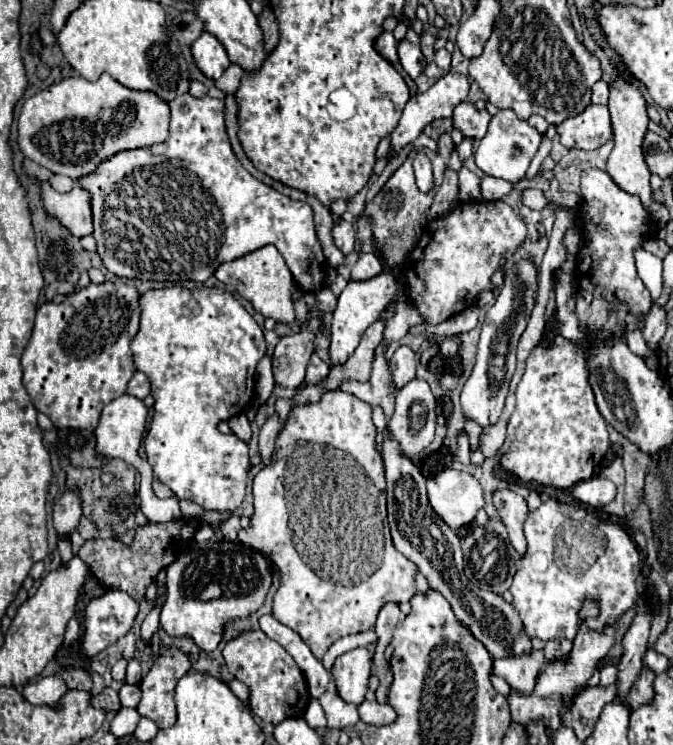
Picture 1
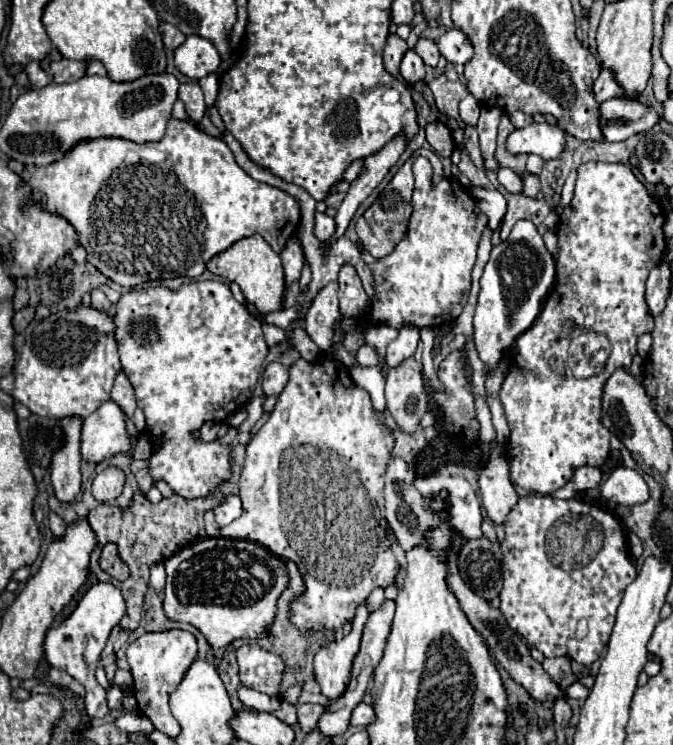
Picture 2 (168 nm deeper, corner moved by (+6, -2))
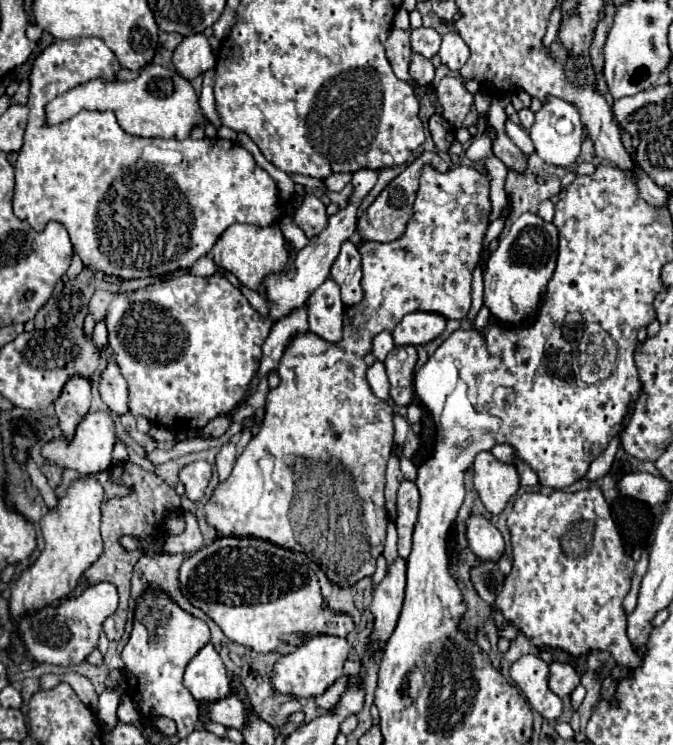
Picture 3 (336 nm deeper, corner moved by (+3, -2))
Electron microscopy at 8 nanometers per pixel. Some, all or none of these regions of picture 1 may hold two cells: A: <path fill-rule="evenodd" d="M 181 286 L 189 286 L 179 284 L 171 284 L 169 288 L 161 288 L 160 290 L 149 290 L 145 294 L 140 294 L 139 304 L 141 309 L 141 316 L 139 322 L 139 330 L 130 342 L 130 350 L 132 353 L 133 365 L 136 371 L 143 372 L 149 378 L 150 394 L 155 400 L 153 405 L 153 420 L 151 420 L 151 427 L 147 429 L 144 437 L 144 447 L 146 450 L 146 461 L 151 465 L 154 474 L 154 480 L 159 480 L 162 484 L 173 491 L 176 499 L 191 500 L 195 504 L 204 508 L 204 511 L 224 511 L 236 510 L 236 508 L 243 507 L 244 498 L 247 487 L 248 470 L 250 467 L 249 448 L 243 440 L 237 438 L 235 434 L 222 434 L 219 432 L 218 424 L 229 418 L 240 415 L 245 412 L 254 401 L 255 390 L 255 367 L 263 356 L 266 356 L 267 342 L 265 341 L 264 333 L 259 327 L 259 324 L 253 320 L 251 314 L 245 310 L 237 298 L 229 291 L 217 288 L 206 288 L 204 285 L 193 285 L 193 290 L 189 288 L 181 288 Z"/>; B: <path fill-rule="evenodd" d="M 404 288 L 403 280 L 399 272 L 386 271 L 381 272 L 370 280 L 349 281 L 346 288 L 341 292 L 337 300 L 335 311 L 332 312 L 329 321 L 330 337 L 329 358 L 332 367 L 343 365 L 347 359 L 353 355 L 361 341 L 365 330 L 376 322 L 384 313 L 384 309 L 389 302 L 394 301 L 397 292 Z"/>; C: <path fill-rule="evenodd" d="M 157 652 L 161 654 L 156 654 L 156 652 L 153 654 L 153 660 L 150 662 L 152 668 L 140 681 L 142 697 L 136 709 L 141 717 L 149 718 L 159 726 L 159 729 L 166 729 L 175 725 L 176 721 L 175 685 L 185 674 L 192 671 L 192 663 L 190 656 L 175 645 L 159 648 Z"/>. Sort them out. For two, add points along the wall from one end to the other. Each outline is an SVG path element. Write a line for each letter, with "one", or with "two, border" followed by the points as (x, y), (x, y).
A: one
B: one
C: one

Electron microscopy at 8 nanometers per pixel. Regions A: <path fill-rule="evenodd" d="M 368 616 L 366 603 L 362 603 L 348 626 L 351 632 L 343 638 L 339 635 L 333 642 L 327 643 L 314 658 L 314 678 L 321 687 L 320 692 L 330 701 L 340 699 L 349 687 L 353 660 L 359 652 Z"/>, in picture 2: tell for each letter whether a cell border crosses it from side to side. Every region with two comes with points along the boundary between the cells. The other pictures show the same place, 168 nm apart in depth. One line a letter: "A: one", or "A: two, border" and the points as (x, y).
A: one

